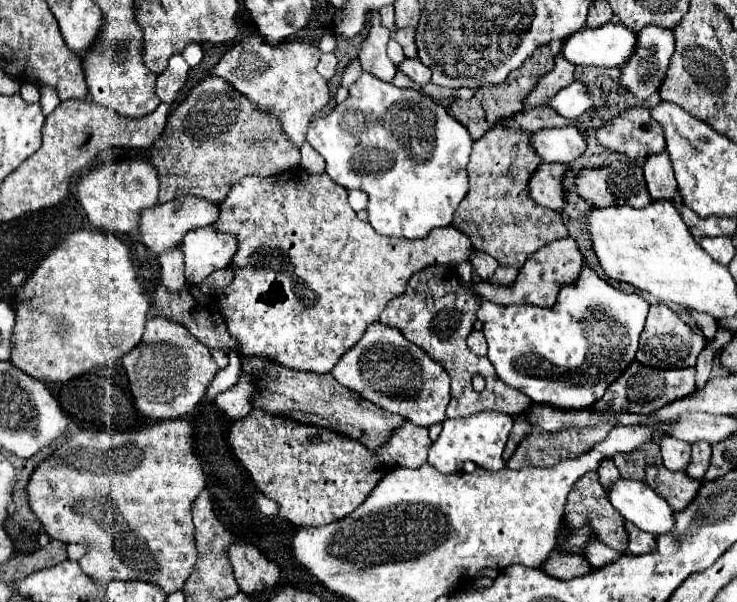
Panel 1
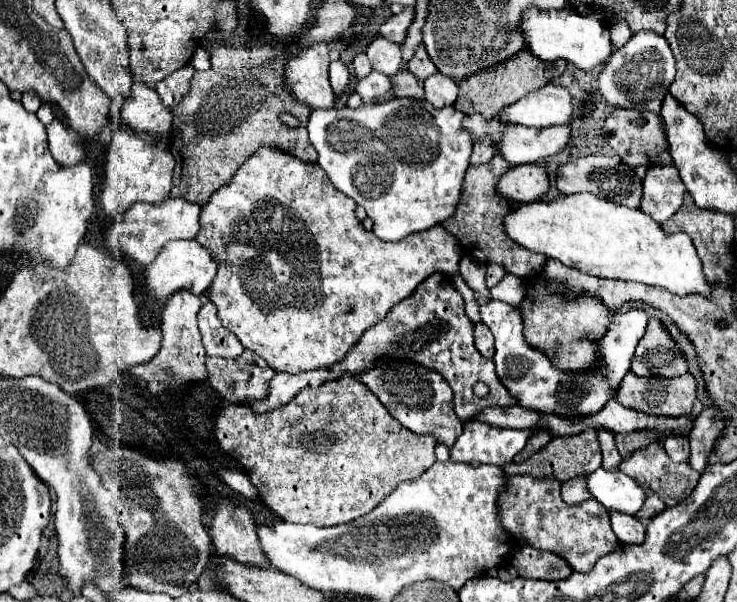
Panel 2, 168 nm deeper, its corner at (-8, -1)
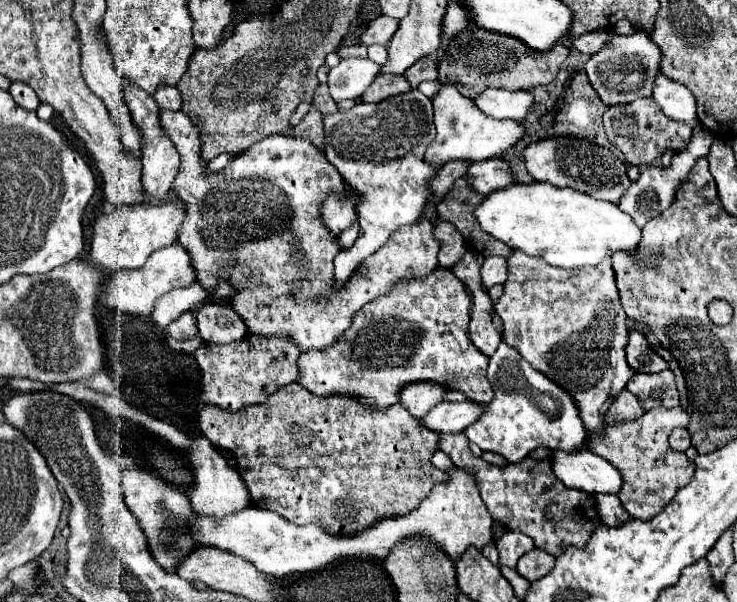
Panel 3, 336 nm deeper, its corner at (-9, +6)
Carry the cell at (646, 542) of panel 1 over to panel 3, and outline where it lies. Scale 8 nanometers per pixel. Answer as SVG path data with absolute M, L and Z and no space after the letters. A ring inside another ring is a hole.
M595 495L595 507L597 507L599 521L603 525L617 527L629 519L629 515L625 513L617 495Z

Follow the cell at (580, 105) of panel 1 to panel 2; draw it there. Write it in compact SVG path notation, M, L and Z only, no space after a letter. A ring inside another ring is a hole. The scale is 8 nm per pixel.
M548 84L518 100L510 108L504 108L502 118L534 128L570 124L574 118L572 92L564 86Z

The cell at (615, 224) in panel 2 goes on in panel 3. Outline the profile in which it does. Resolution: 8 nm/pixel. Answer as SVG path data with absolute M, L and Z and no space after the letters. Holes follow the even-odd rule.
M513 183L507 189L497 189L483 197L483 201L473 211L479 227L489 233L493 239L509 245L511 249L519 249L527 255L541 257L553 267L563 269L575 269L575 267L587 267L587 265L599 265L603 259L611 257L617 251L627 251L633 255L637 241L641 239L641 229L633 223L633 219L621 209L617 209L615 203L609 201L597 201L593 197L585 197L583 193L577 193L575 189L559 189L549 183Z

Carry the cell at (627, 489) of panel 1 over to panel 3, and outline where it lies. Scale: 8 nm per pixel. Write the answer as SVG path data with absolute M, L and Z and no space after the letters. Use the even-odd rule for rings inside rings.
M553 449L549 461L555 477L571 489L579 489L591 495L615 495L621 489L621 475L617 473L617 469L609 461L589 453L587 449L571 453Z

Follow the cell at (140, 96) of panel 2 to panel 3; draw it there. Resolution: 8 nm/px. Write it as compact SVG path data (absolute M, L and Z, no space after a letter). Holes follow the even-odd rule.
M161 111L161 125L181 155L181 169L171 185L177 199L185 205L185 219L179 229L177 241L187 249L201 285L213 285L213 281L217 281L217 271L221 273L221 269L229 269L229 273L233 273L237 281L245 281L245 277L249 277L249 281L257 285L257 289L241 289L241 297L237 297L237 301L233 301L231 305L241 315L251 333L263 337L291 335L303 351L325 349L333 341L337 341L337 337L351 325L353 313L357 313L357 309L361 309L365 301L387 293L399 279L425 277L437 267L439 243L433 237L433 223L429 219L421 219L413 225L397 229L383 245L383 249L375 251L359 265L341 293L331 293L327 287L333 281L333 259L341 251L341 247L337 239L329 237L329 231L321 225L319 207L321 201L325 201L327 193L343 191L343 177L327 161L321 149L305 139L269 135L251 145L239 157L235 157L225 169L211 173L207 169L207 163L201 161L201 131L189 115L185 115L183 111ZM315 295L327 295L327 301L317 303L313 301Z

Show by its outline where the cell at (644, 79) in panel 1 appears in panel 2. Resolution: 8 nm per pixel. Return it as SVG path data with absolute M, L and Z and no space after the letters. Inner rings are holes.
M638 32L630 38L630 42L610 56L608 64L598 76L602 96L620 108L636 108L650 110L660 114L660 104L668 94L668 88L676 76L676 60L668 46L668 40L656 32Z

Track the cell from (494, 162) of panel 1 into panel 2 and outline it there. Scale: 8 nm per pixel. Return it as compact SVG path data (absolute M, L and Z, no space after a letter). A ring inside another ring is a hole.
M494 156L486 164L474 164L466 172L466 184L462 192L462 200L454 212L452 218L448 218L442 226L454 234L464 252L484 264L494 262L500 264L508 274L516 276L532 276L532 272L540 272L540 268L546 262L544 254L536 254L532 250L526 250L518 246L514 240L508 240L506 228L504 228L504 216L512 212L512 204L498 192L498 182L502 174L506 174L512 168L510 162L504 160L504 156Z

